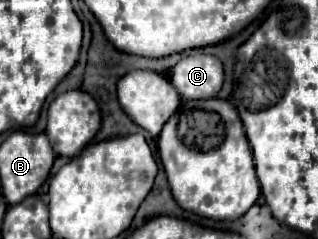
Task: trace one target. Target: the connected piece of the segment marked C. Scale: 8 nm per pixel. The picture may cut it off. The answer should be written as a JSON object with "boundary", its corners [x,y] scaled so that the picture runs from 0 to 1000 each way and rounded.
{"boundary":[[[616,226],[572,243],[535,318],[560,393],[585,418],[629,418],[629,410],[673,410],[704,335],[698,259],[679,234]]]}

